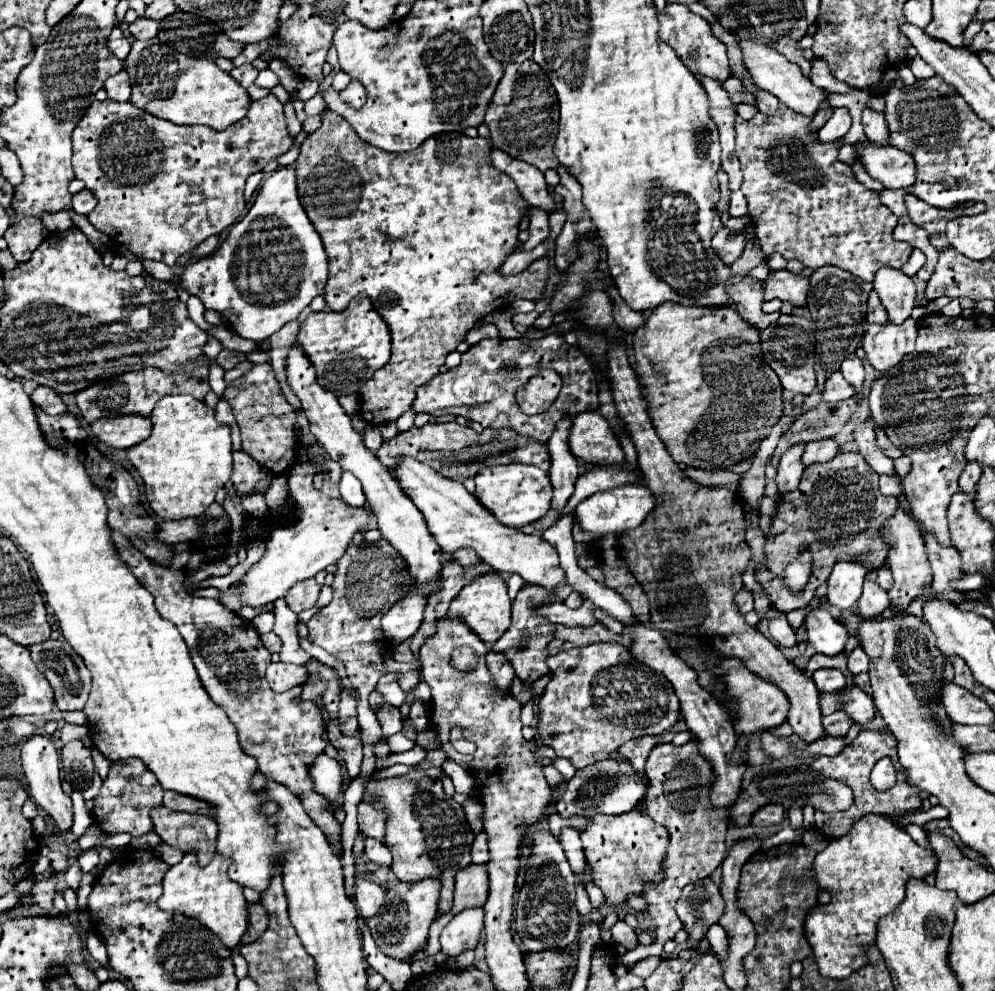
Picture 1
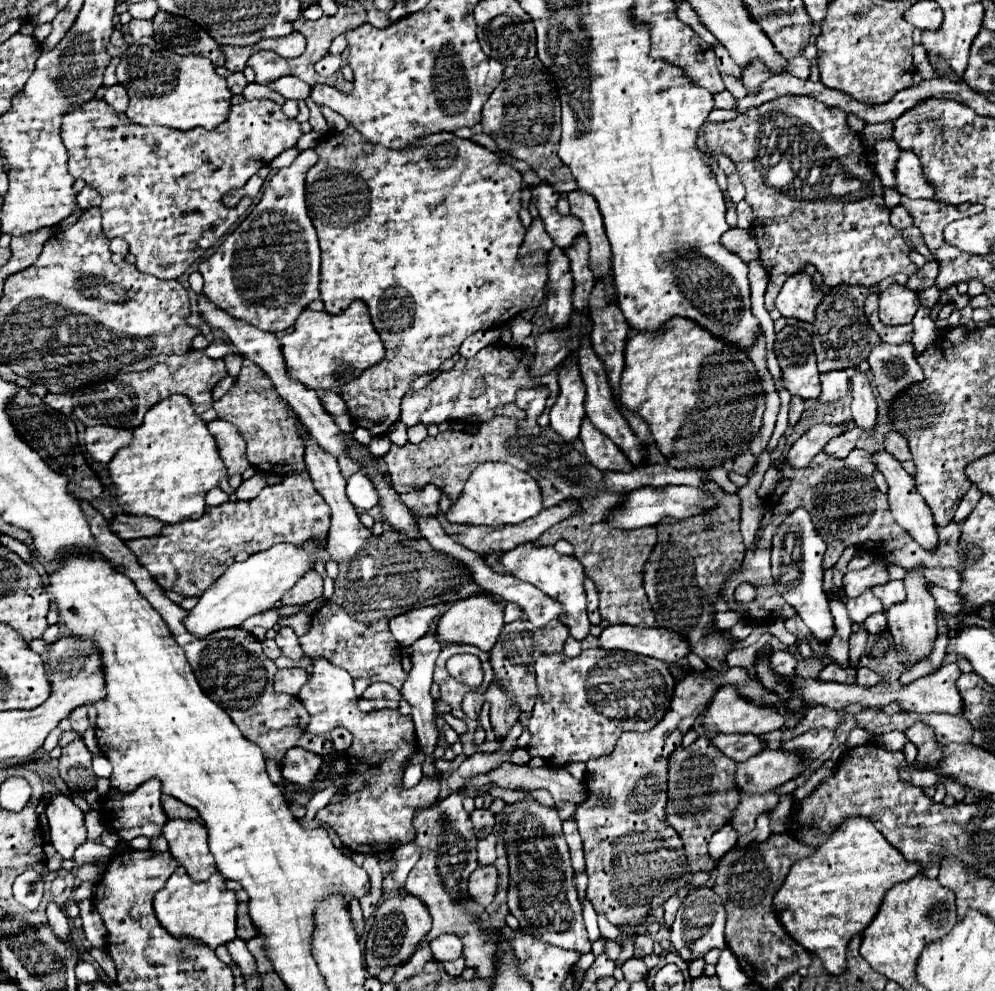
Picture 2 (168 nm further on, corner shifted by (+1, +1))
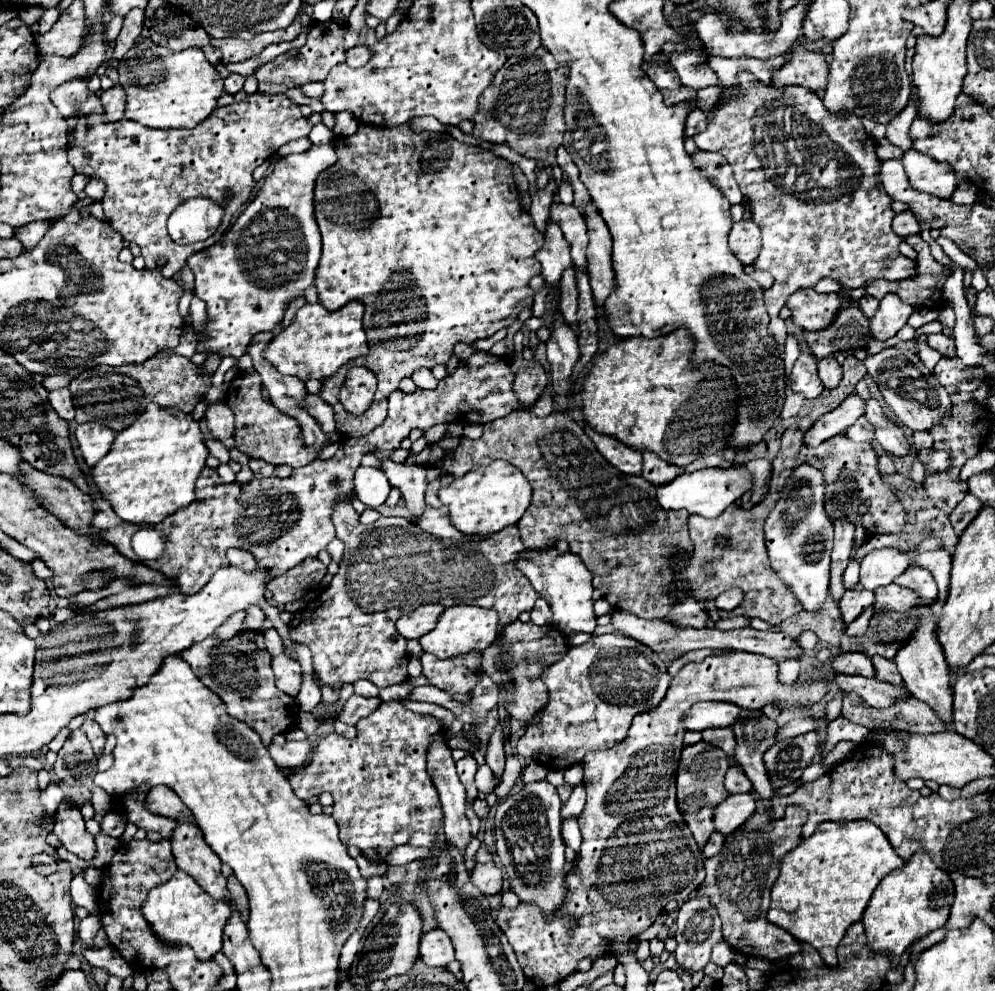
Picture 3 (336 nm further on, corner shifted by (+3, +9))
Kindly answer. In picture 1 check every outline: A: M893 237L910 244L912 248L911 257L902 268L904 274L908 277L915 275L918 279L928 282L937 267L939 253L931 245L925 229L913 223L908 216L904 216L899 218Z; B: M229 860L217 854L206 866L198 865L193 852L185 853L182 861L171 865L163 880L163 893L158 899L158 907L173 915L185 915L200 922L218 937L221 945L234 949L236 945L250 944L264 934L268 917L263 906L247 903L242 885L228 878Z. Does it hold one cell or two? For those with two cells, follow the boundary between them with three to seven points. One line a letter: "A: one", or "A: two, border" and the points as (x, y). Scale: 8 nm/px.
A: two, border (912, 249), (914, 247), (917, 248), (926, 260), (915, 273), (916, 275)
B: two, border (248, 903), (247, 926), (241, 936), (241, 942)

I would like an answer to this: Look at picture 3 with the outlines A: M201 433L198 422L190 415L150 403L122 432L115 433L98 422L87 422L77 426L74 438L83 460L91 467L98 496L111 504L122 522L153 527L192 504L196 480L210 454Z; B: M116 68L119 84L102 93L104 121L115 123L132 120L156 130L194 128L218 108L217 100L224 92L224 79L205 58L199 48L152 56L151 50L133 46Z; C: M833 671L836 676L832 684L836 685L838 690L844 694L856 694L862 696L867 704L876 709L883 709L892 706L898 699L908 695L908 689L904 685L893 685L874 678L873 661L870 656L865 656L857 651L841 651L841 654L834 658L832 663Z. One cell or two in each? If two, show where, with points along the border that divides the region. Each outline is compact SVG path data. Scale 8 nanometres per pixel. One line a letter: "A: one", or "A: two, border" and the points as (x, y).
A: two, border (117, 433), (106, 454), (91, 468)
B: two, border (118, 85), (125, 94), (124, 118)
C: two, border (836, 674), (846, 673), (873, 677)

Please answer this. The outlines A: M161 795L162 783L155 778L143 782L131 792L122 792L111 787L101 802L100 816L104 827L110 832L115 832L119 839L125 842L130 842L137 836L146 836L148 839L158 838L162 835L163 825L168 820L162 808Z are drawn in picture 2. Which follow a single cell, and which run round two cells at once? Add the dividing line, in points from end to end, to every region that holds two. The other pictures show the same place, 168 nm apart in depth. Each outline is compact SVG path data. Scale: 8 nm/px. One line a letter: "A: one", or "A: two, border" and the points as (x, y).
A: one

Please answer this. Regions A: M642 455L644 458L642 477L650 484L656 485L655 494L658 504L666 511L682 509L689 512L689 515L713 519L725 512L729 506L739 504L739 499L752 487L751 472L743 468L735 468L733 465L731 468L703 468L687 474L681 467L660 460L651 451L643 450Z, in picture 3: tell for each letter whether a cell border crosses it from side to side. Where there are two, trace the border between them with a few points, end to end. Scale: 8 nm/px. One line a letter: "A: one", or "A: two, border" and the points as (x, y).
A: two, border (683, 473), (681, 472), (667, 483), (656, 485)

